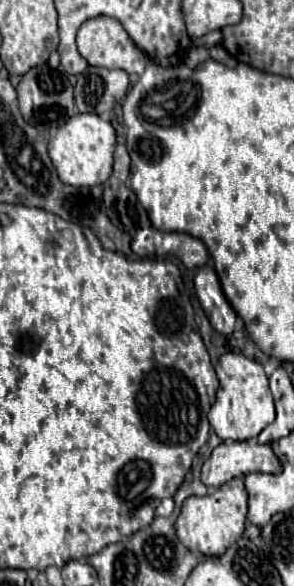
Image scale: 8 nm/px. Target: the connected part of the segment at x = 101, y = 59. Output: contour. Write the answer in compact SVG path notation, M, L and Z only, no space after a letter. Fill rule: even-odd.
M94 17L90 21L86 21L76 35L76 45L80 55L88 61L88 65L96 65L96 67L106 67L106 69L124 69L126 73L144 73L148 57L130 41L128 33L124 31L124 27L112 19L112 17Z

